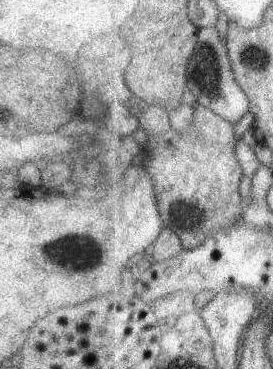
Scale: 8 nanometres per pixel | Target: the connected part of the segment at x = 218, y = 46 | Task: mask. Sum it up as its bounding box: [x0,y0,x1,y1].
[186,25,250,125]

